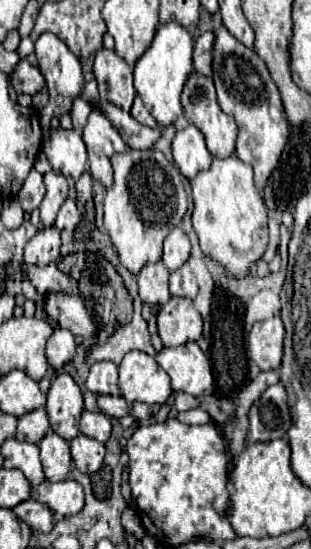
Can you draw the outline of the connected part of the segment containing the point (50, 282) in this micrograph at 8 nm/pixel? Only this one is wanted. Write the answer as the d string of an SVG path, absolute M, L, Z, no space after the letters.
M23 262L23 274L27 276L27 280L41 292L47 292L47 290L61 290L61 292L69 292L73 296L79 296L79 290L77 290L77 284L67 276L63 274L55 262L39 268L39 266L31 266L31 264L25 264Z

